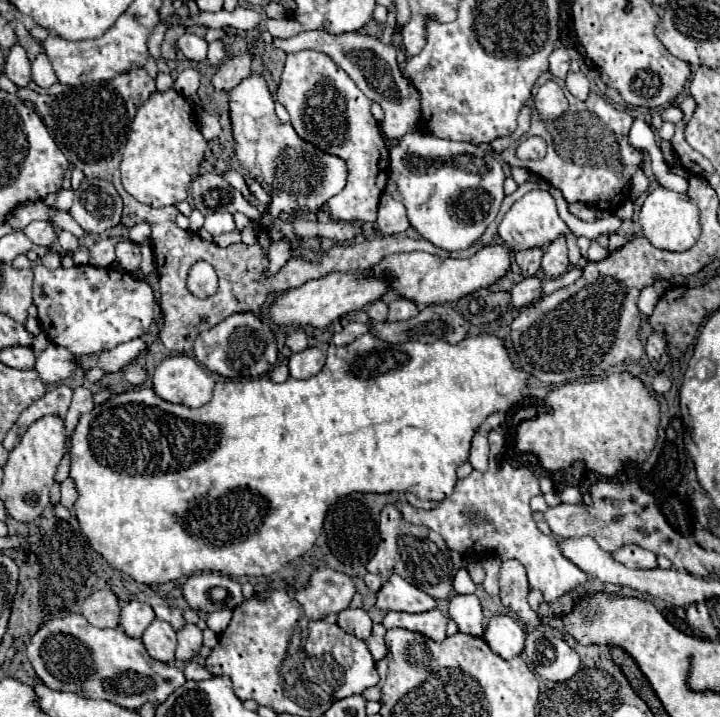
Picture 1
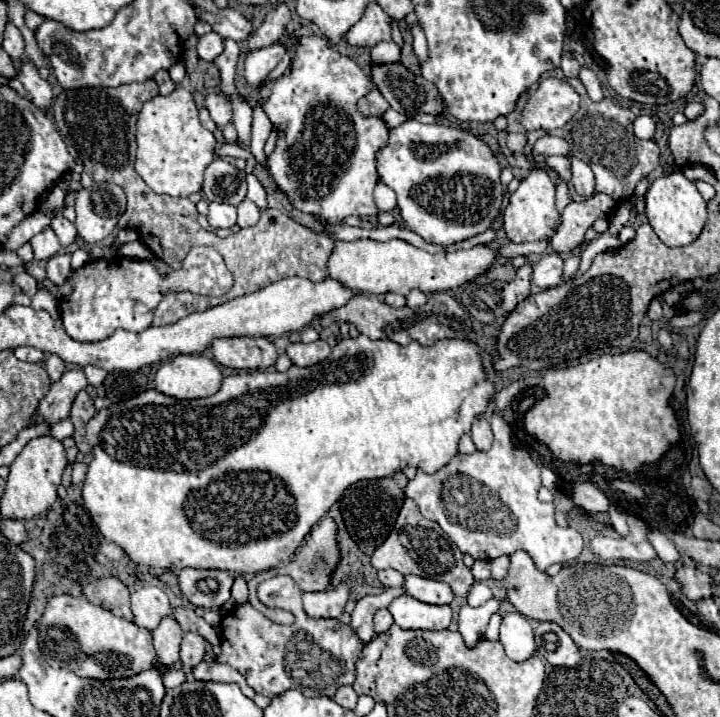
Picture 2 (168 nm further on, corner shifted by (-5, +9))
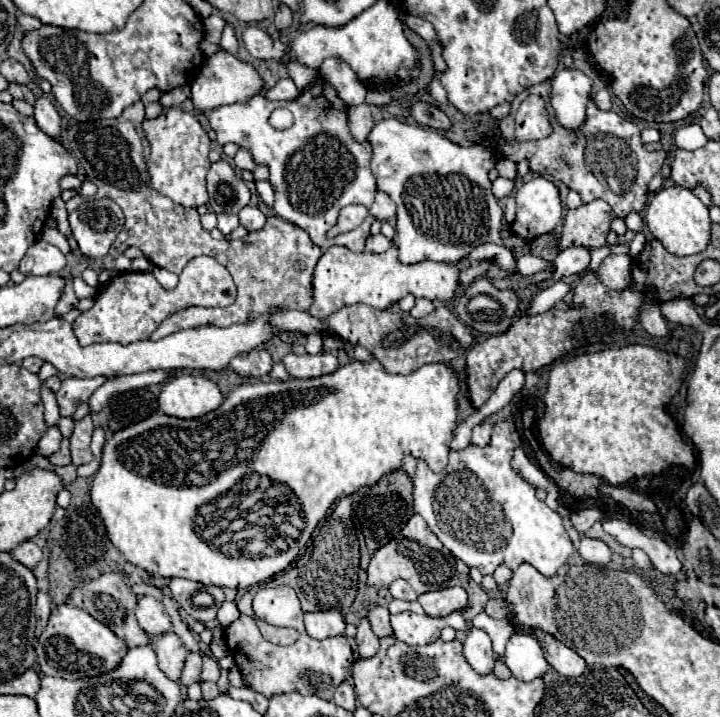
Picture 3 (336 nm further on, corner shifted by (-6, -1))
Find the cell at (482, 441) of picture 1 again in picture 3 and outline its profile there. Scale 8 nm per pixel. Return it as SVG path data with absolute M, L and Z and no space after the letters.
M482 422L482 424L472 428L472 444L476 444L476 446L486 446L490 436L492 436L492 424L490 422Z

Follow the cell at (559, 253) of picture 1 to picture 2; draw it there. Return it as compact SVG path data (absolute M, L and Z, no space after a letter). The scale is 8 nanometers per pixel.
M593 194L589 200L583 202L571 202L561 216L561 226L555 232L555 238L551 238L551 248L559 254L567 254L573 248L577 248L583 242L583 236L587 228L593 226L593 222L601 218L609 218L617 202L609 198L607 194Z

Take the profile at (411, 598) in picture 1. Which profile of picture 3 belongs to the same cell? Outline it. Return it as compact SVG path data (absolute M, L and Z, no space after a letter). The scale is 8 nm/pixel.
M462 586L444 588L438 592L426 592L418 596L418 602L426 610L428 616L448 616L456 610L464 610L468 604L468 594Z

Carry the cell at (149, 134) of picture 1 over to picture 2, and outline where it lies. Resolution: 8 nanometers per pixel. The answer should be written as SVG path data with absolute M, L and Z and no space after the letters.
M177 86L167 96L147 100L137 118L137 160L135 170L145 184L167 196L189 196L203 186L203 172L215 158L215 136L205 130L197 118L193 94Z

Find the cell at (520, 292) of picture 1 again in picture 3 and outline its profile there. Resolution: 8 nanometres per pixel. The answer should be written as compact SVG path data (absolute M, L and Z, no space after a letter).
M570 246L560 250L560 254L554 260L554 276L572 276L572 274L582 274L590 264L590 250L584 246Z

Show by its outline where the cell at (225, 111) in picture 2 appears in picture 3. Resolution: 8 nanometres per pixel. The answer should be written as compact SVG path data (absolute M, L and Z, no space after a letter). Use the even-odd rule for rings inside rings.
M318 80L310 90L306 90L304 94L300 94L298 100L292 102L270 102L266 98L254 98L254 102L250 100L248 104L228 104L222 108L216 108L212 112L206 114L210 120L212 130L216 130L218 134L218 144L228 144L234 142L242 148L246 148L256 164L264 164L270 170L270 184L274 188L274 210L280 218L304 228L310 234L310 240L320 246L320 248L330 248L330 246L346 246L352 252L364 252L364 244L370 236L370 226L374 222L372 216L368 216L368 220L364 220L358 228L338 234L336 238L328 240L326 232L336 224L338 220L338 212L340 208L348 206L348 204L362 204L362 206L370 206L376 194L376 178L370 172L370 152L372 148L368 148L368 142L354 142L348 130L348 120L346 120L346 106L344 102L336 96L336 92L332 92L332 86L324 80ZM276 108L288 108L294 114L294 124L288 130L276 130L270 126L268 118L272 114L272 110Z

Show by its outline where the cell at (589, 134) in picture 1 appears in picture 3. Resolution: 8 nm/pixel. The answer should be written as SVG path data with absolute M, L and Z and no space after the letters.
M551 80L544 81L532 86L518 94L512 102L512 110L506 118L500 120L500 132L502 138L498 142L496 154L500 158L508 160L530 160L530 170L538 174L548 174L560 182L564 182L570 190L576 190L582 196L582 202L592 202L596 198L606 200L614 214L618 218L626 218L630 212L642 212L648 200L648 182L652 176L656 176L666 160L666 152L648 152L642 146L638 126L630 120L618 116L616 112L602 112L596 108L596 104L588 102L588 114L584 126L580 126L576 132L560 128L554 116L554 110L549 106L548 112L551 116L552 134L542 140L530 140L518 144L514 140L514 116L520 106L520 102L531 94L542 96L549 104Z

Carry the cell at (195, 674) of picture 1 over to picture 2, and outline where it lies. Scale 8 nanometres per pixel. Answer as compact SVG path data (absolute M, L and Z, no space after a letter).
M203 660L193 668L193 676L195 676L195 680L205 680L205 682L207 680L211 680L211 682L235 682L235 684L239 684L241 692L247 698L253 698L256 694L247 686L245 678L237 670L233 670L231 666L221 664L221 662L205 662Z

